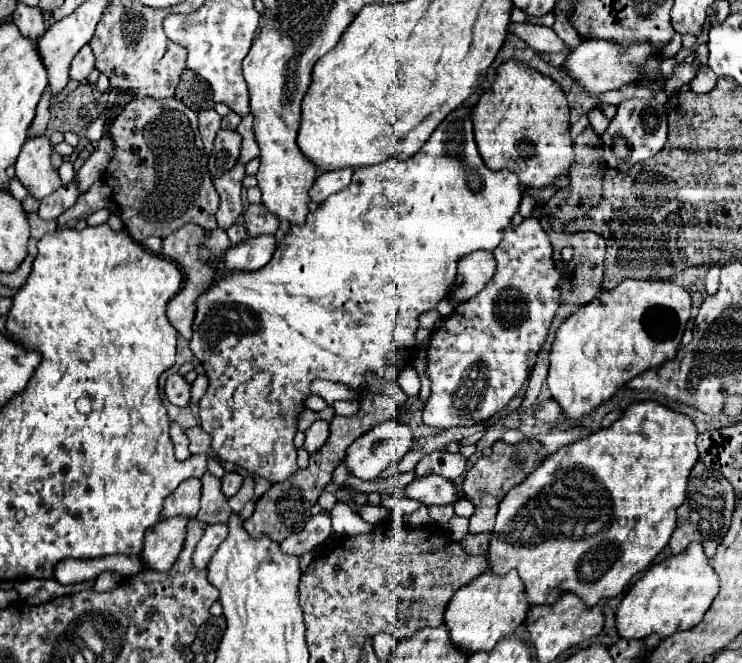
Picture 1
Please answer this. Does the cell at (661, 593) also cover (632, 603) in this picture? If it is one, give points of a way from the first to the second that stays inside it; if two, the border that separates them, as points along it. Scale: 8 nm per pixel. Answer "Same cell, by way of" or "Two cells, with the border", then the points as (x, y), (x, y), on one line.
Same cell, by way of (651, 610), (644, 617)

